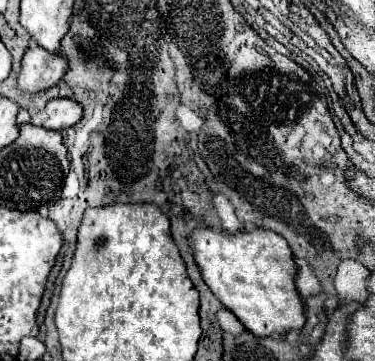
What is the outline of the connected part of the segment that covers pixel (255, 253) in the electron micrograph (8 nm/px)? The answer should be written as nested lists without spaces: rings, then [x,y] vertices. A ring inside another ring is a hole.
[[[196,229],[190,243],[196,251],[196,263],[202,269],[204,281],[250,333],[256,337],[272,337],[304,327],[304,301],[294,281],[294,253],[282,235],[266,229],[254,229],[250,233],[240,231],[238,235]]]

